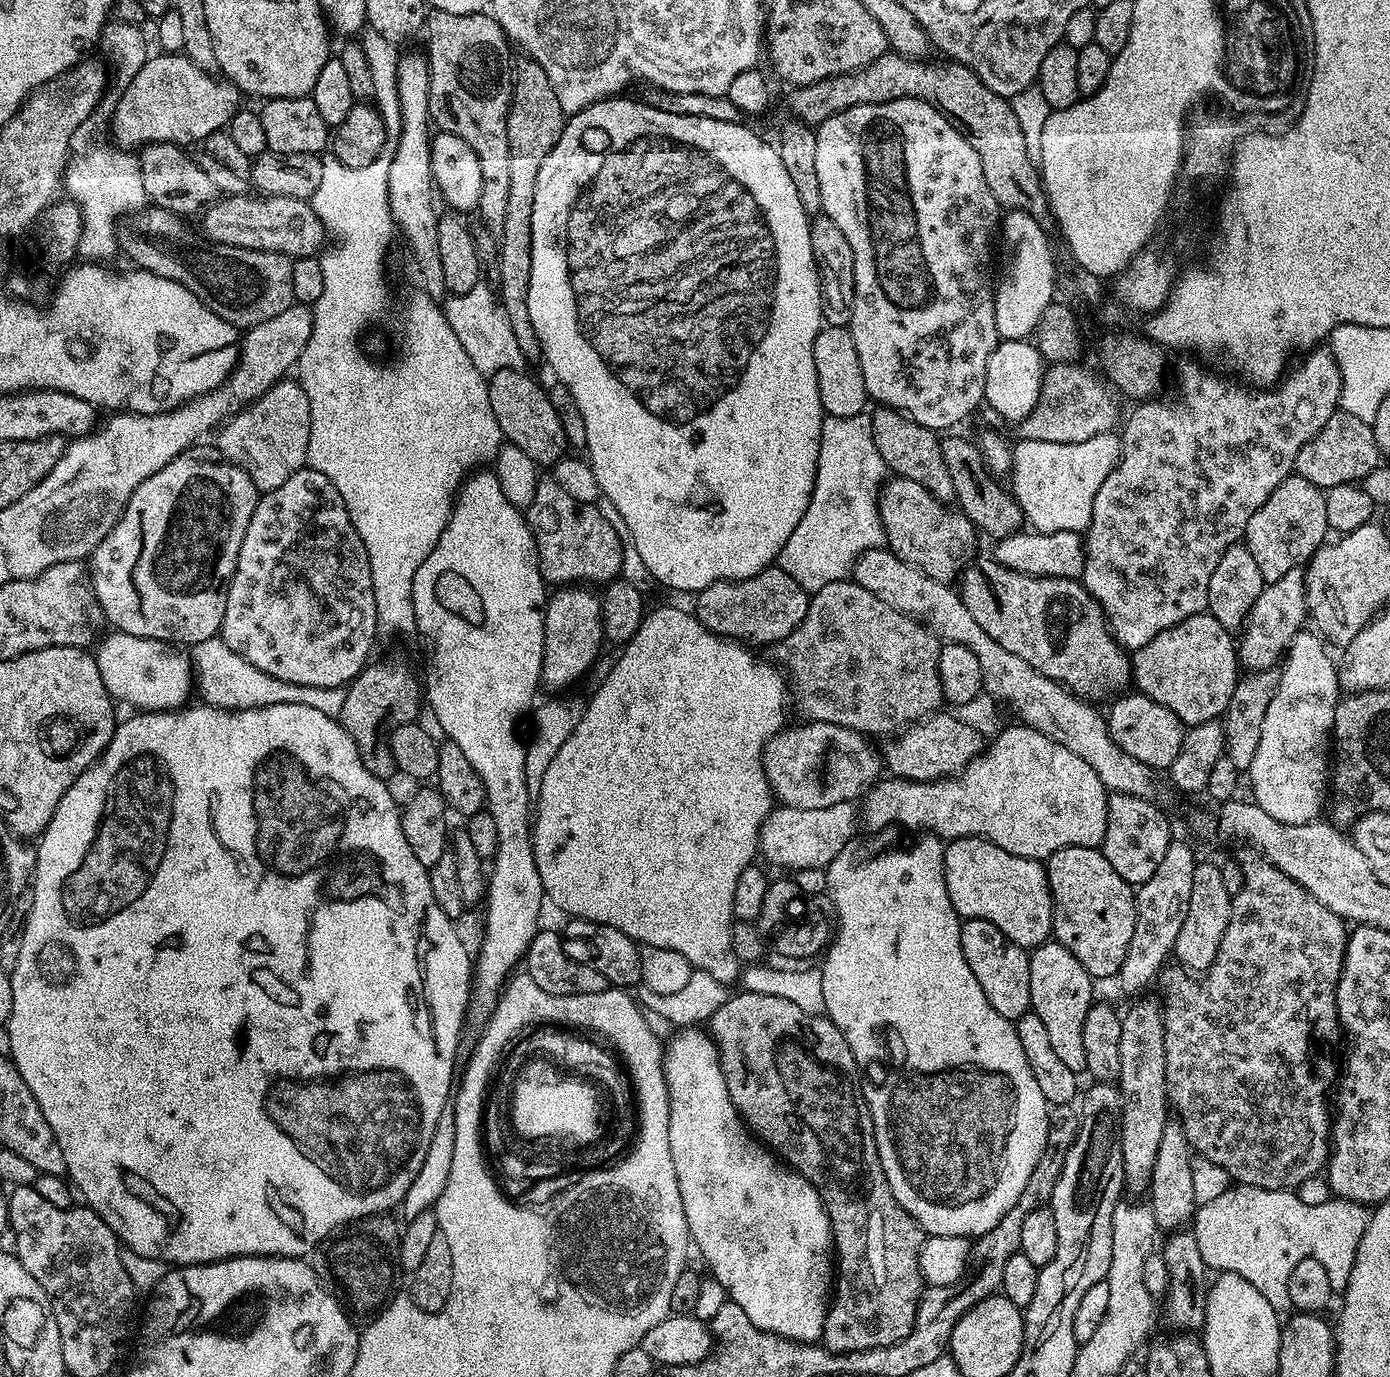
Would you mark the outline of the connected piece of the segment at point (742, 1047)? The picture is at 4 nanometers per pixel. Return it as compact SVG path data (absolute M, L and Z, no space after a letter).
M743 990L738 994L729 995L725 1002L706 1022L707 1031L716 1044L720 1055L722 1074L726 1078L726 1090L730 1090L730 1102L738 1110L738 1114L748 1125L749 1132L767 1146L783 1163L801 1172L816 1188L815 1195L822 1198L825 1210L828 1211L828 1220L832 1223L832 1239L834 1252L838 1257L838 1271L834 1276L834 1295L831 1297L828 1313L824 1319L824 1334L822 1343L831 1352L857 1352L858 1350L874 1350L882 1346L890 1346L902 1342L910 1334L916 1321L921 1295L926 1287L923 1276L920 1275L920 1251L926 1239L926 1233L919 1222L896 1201L890 1190L890 1182L886 1182L886 1174L882 1170L882 1162L878 1158L876 1135L872 1125L872 1115L868 1109L868 1098L862 1084L862 1069L856 1063L854 1054L846 1042L846 1038L834 1026L827 1015L811 1016L806 1014L794 1002L786 1002L786 998L774 998L770 994L754 994Z

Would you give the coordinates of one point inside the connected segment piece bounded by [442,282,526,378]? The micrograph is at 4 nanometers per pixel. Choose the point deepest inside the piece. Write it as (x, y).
(481, 324)

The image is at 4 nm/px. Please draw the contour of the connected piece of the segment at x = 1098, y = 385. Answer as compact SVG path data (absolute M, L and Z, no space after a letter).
M1076 362L1054 364L1045 371L1044 384L1033 412L1018 424L1020 440L1073 444L1086 442L1086 438L1101 436L1117 427L1121 419L1117 393L1103 375L1095 376L1080 366Z

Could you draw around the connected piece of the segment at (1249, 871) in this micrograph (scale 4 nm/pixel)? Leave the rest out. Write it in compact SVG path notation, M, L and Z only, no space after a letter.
M1247 850L1242 854L1239 853L1238 859L1240 861L1240 869L1244 875L1244 885L1242 890L1238 890L1238 894L1232 897L1232 909L1230 910L1230 922L1226 934L1222 938L1222 942L1218 946L1218 954L1216 960L1212 963L1212 967L1208 969L1204 980L1199 984L1199 979L1193 978L1183 967L1168 966L1161 971L1158 977L1158 985L1160 984L1159 999L1162 1001L1164 1010L1164 1033L1166 1034L1166 1090L1168 1091L1168 1102L1171 1111L1174 1113L1175 1119L1180 1121L1182 1130L1186 1130L1186 1138L1188 1144L1192 1148L1193 1153L1197 1156L1205 1156L1210 1158L1210 1162L1218 1162L1218 1166L1222 1166L1222 1170L1226 1170L1226 1174L1235 1181L1236 1184L1249 1184L1255 1188L1265 1188L1266 1190L1278 1190L1279 1192L1285 1190L1296 1190L1306 1178L1311 1176L1319 1176L1325 1171L1328 1158L1330 1155L1330 1133L1332 1130L1333 1113L1330 1111L1330 1092L1328 1096L1328 1087L1333 1087L1334 1080L1332 1076L1332 1060L1328 1055L1332 1052L1332 1047L1336 1043L1341 1043L1342 1029L1340 1027L1340 1016L1336 1013L1336 984L1340 980L1340 975L1344 973L1344 951L1348 945L1349 929L1346 927L1345 921L1340 919L1338 914L1330 911L1325 904L1318 902L1318 898L1314 898L1310 893L1303 888L1298 882L1294 882L1294 878L1290 878L1278 870L1278 866L1274 866L1265 856L1260 855L1255 850Z

